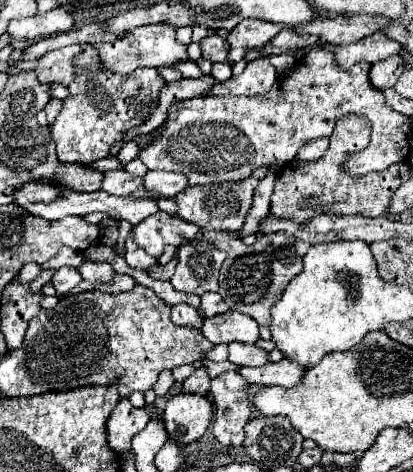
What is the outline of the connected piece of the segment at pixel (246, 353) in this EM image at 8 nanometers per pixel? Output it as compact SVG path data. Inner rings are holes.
M230 343L230 357L228 361L244 367L244 365L266 365L268 363L268 351L256 347L256 345L248 345L248 343Z

